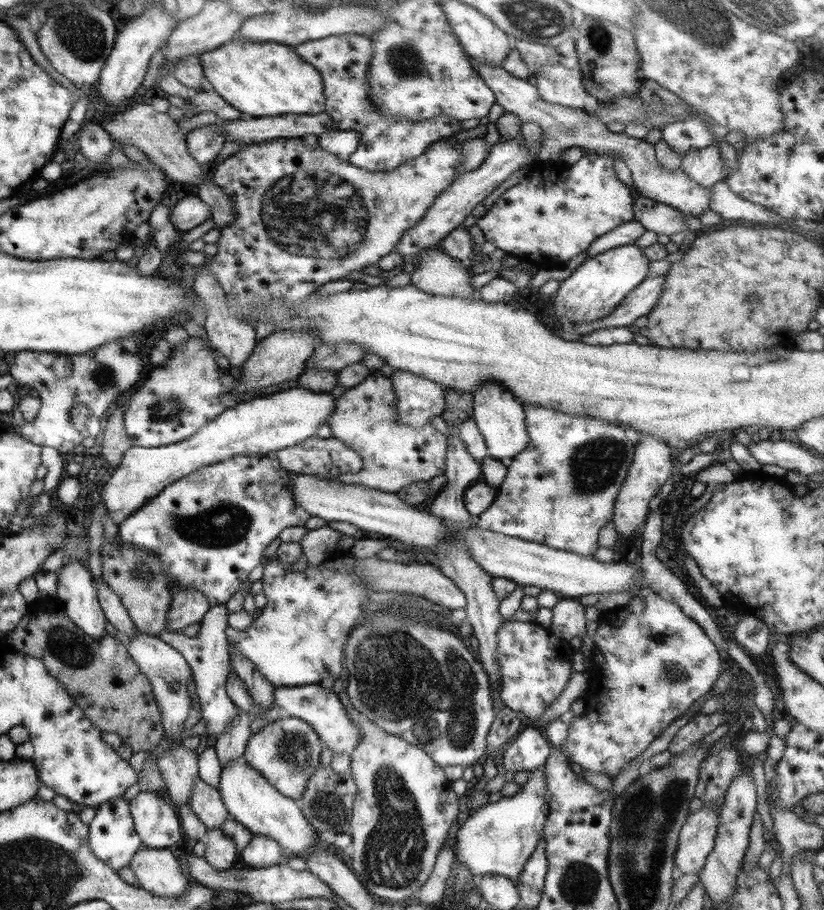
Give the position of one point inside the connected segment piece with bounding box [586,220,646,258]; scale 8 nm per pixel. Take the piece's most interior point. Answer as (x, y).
(628, 233)

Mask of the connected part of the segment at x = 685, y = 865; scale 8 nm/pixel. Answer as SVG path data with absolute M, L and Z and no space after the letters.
M708 805L689 813L686 824L681 828L674 854L677 876L698 873L704 868L706 857L715 845L718 825L718 815Z

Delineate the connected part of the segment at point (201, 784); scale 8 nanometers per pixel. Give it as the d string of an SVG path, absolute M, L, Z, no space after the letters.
M199 776L194 779L189 805L207 829L220 828L229 817L228 808L222 802L218 789L207 784Z

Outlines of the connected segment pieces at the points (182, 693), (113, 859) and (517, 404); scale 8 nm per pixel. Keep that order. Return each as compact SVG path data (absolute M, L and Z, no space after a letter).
M137 632L130 640L125 641L128 653L136 662L140 671L148 677L152 685L153 694L161 712L165 737L185 735L185 721L192 710L192 696L188 684L193 680L193 671L188 662L169 644L159 637L149 636Z
M124 795L104 802L96 809L96 815L88 825L89 841L92 852L114 871L129 867L134 852L142 847L142 841L134 829L134 821L129 809L129 802Z
M486 381L478 386L473 396L473 418L478 425L478 430L484 437L488 455L508 464L518 453L522 452L529 444L528 432L526 432L526 416L522 402L506 387L496 381Z

